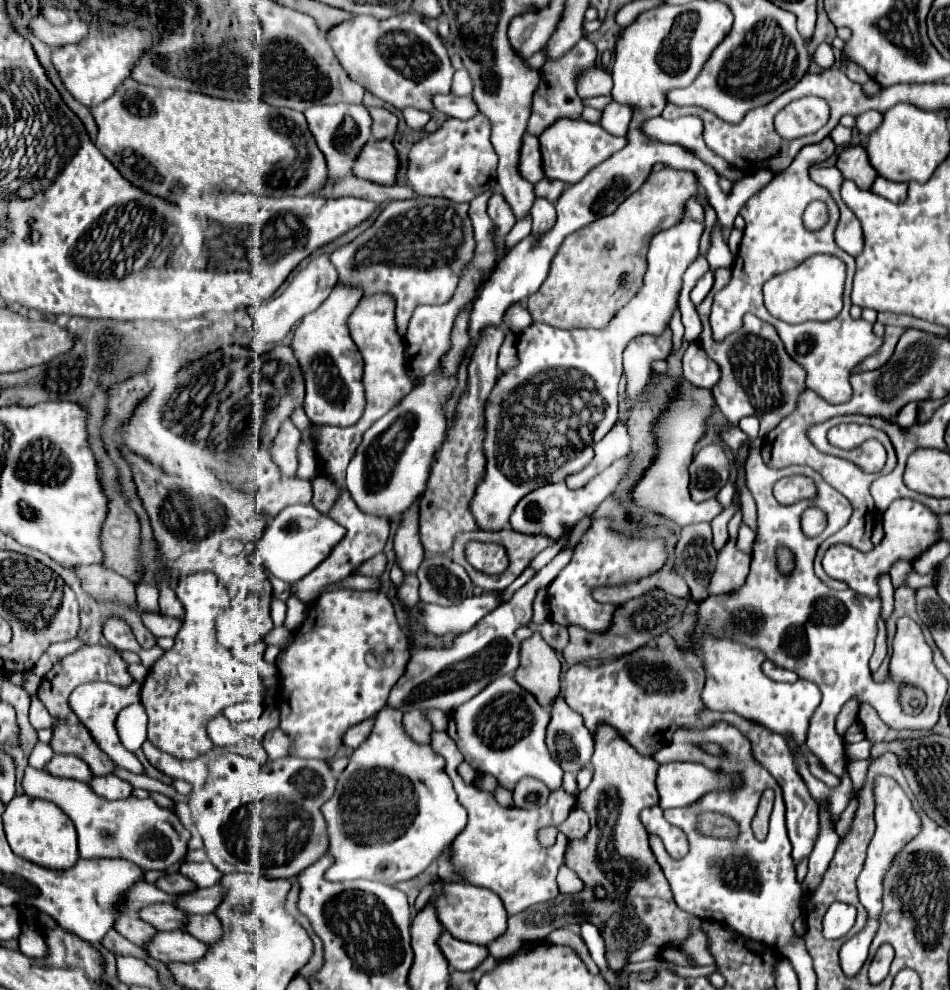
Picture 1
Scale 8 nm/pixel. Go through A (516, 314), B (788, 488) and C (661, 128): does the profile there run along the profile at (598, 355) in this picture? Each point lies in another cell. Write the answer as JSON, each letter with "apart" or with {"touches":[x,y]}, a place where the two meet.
{"A":{"touches":[523,329]},"B":"apart","C":"apart"}

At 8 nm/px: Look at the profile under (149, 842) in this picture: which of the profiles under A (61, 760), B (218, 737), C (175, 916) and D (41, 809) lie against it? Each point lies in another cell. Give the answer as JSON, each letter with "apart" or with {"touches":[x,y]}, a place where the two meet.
{"A":{"touches":[64,776]},"B":"apart","C":"apart","D":{"touches":[64,813]}}

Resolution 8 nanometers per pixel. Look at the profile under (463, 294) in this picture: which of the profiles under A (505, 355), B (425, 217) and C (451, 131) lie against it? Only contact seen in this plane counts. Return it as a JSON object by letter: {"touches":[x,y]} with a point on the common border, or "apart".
{"A":"apart","B":{"touches":[460,276]},"C":{"touches":[482,192]}}

